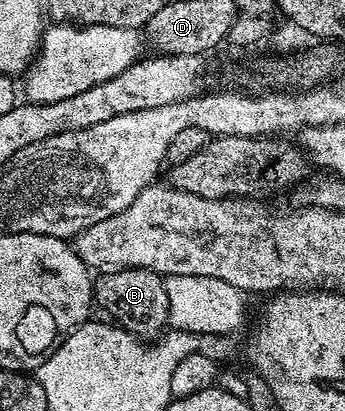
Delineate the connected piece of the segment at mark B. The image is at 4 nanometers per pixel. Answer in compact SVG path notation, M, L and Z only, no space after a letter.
M144 267L107 269L100 275L103 276L100 279L98 276L93 283L94 306L108 311L118 326L144 341L154 340L168 326L169 297L165 297L164 276Z

